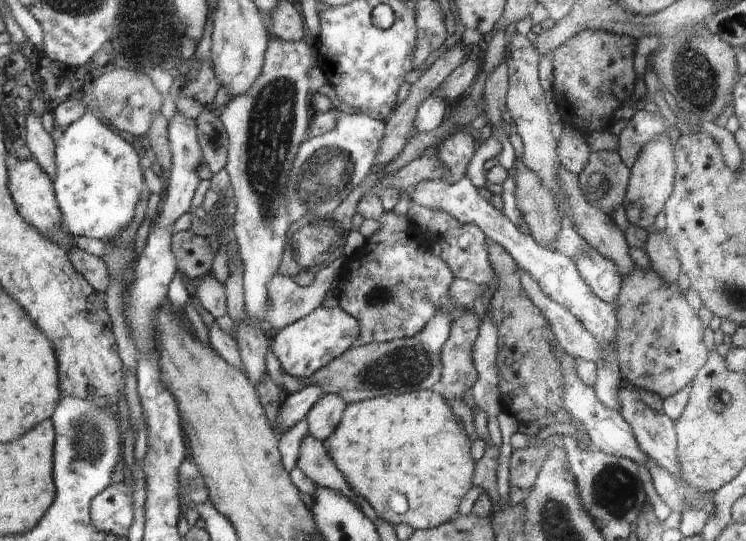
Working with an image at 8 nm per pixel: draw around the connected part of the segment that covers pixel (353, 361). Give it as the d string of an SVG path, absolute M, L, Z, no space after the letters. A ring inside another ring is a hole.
M415 337L395 339L384 343L364 344L338 356L314 375L302 380L306 385L318 384L324 394L338 394L346 405L358 400L403 394L418 390L432 390L443 376L443 360L440 353L428 353L428 348Z

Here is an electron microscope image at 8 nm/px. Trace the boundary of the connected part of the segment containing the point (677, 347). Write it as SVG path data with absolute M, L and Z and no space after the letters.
M635 267L630 274L623 278L623 290L616 300L616 312L618 316L618 334L610 353L617 361L619 372L625 384L631 385L637 390L651 391L662 399L680 392L684 386L692 384L695 377L707 363L706 348L702 342L702 324L696 312L692 310L685 296L680 290L679 284L674 280L667 280L654 270Z

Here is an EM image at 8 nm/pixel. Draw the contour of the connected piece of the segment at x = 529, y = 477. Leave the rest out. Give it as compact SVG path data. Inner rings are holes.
M538 444L524 449L512 450L510 457L510 486L524 491L530 489L540 472L542 462L548 458L552 445Z

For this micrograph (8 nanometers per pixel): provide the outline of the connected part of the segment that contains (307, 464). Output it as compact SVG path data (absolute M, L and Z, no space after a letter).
M311 435L304 436L297 466L316 486L342 493L348 500L356 500L358 504L358 496L330 460L322 441L315 440Z

